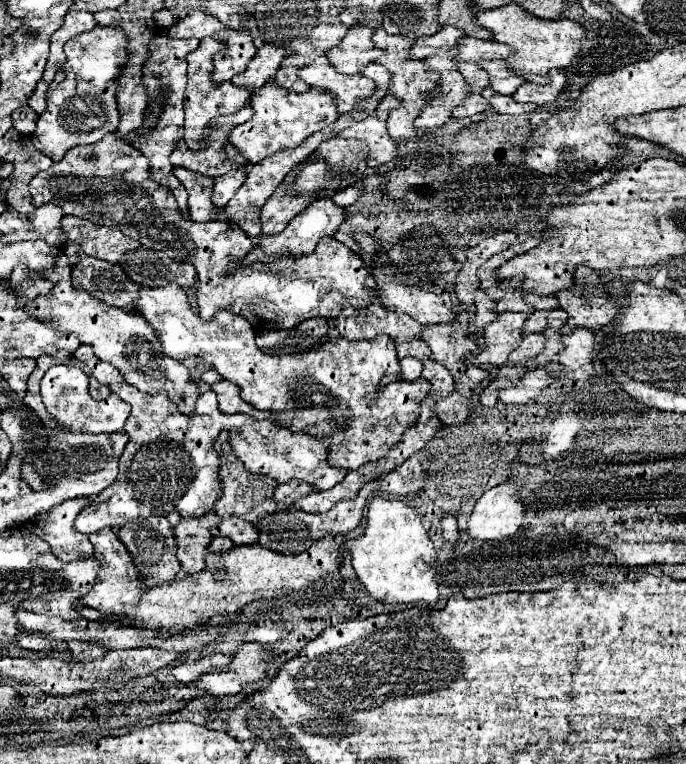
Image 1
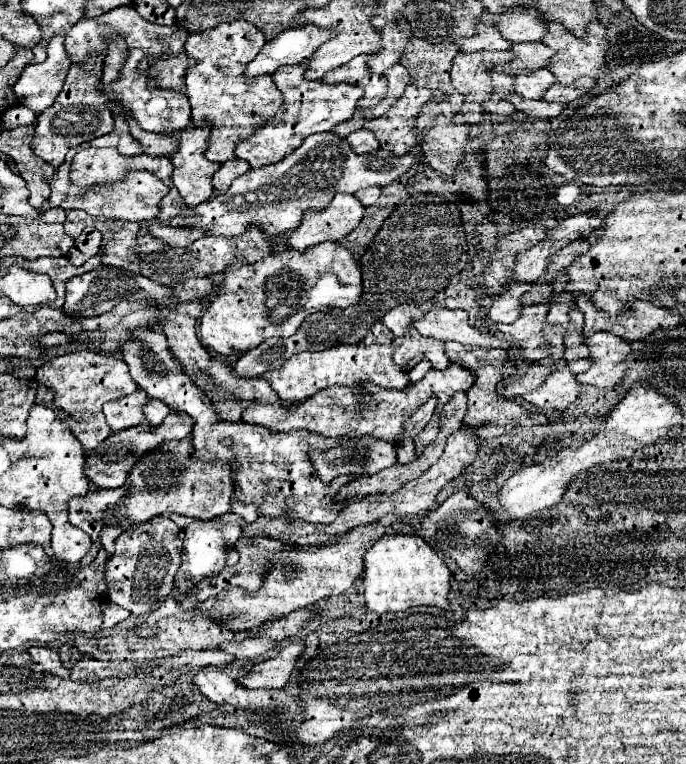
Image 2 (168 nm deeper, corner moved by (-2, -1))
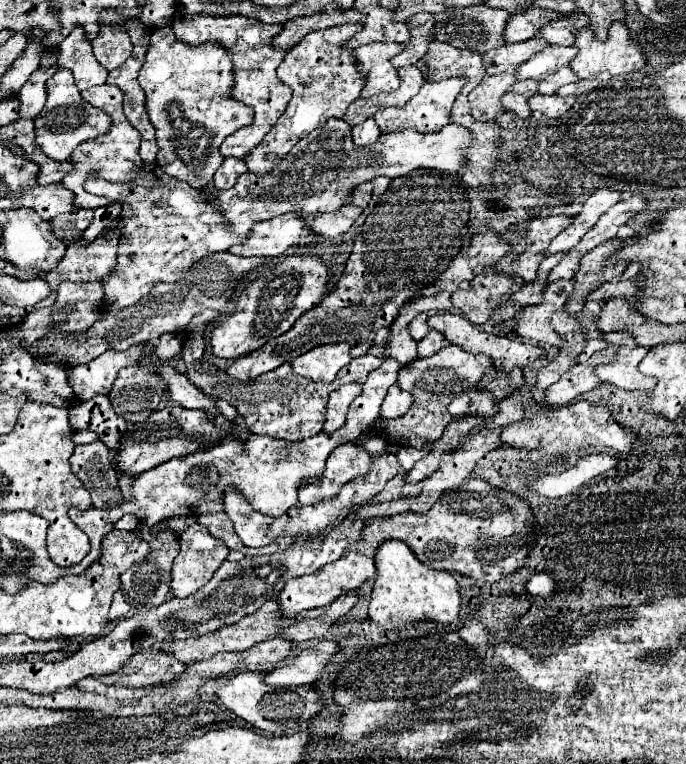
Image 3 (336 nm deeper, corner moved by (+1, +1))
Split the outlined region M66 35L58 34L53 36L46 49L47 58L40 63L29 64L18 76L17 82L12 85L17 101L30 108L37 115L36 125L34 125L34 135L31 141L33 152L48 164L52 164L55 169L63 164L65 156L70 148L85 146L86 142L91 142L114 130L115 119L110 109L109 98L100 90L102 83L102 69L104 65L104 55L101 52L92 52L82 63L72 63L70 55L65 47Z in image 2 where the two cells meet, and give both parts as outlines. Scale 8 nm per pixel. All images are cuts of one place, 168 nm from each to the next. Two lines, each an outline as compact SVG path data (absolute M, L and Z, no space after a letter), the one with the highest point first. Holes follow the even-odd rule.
M66 35L53 36L46 49L47 58L40 63L29 64L12 85L17 101L30 108L35 115L52 106L62 90L72 60L65 47Z
M92 52L82 63L71 63L65 77L62 90L58 92L52 106L37 115L36 125L34 125L34 135L31 141L33 152L48 164L52 164L55 169L63 164L65 156L70 148L85 146L86 142L91 142L114 130L115 119L110 109L109 98L100 90L102 83L102 69L104 65L104 55L101 52Z

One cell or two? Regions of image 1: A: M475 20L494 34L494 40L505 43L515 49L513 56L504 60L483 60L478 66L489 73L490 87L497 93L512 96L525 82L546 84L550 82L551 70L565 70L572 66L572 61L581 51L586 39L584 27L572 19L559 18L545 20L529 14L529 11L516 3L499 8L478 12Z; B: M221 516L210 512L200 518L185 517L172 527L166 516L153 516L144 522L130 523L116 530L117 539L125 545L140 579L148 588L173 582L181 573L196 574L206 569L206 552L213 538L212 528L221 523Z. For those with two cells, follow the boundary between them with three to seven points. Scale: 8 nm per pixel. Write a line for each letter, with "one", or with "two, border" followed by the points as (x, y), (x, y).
A: two, border (505, 61), (514, 70), (518, 71), (526, 81)
B: two, border (174, 527), (173, 531), (176, 540), (175, 554), (181, 572)

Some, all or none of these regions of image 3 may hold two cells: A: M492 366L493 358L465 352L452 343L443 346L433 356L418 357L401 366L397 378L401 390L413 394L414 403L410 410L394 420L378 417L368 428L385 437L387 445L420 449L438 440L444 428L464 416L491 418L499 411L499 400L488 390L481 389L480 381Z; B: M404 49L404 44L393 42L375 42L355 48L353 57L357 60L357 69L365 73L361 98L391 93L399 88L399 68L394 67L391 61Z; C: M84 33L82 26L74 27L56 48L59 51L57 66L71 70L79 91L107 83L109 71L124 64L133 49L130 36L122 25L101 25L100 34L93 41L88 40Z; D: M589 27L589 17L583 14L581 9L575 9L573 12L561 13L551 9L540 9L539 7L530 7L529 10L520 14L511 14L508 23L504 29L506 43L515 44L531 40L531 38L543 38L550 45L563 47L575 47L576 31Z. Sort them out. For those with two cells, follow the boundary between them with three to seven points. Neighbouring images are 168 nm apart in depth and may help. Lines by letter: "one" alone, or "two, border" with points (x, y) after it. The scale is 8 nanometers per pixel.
A: one
B: one
C: two, border (92, 41), (93, 56), (108, 71)
D: two, border (582, 13), (573, 12), (549, 21), (537, 32), (538, 35)

